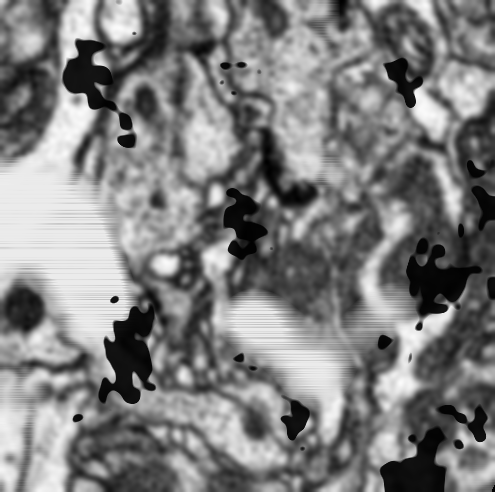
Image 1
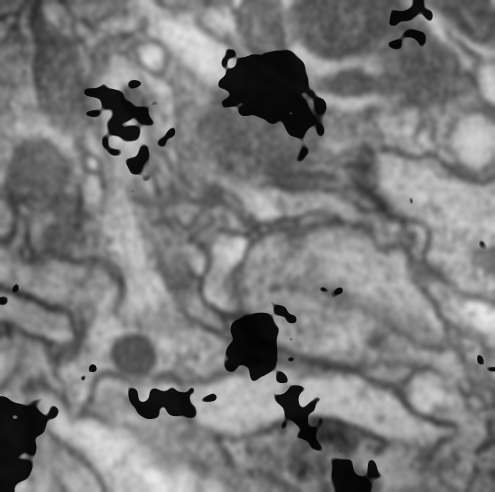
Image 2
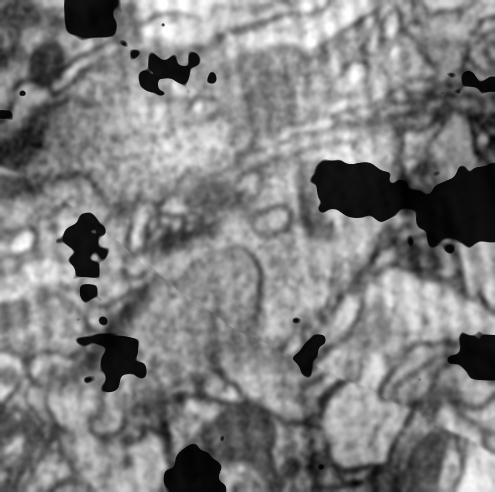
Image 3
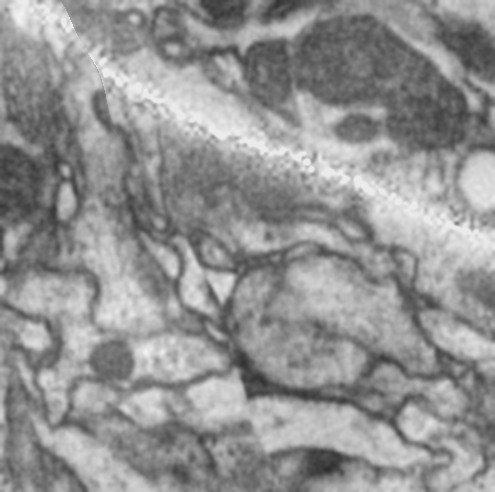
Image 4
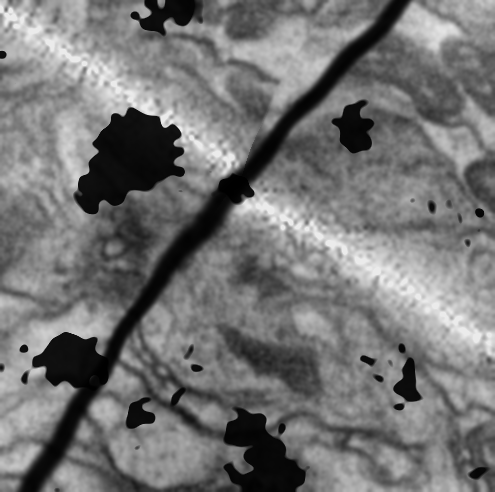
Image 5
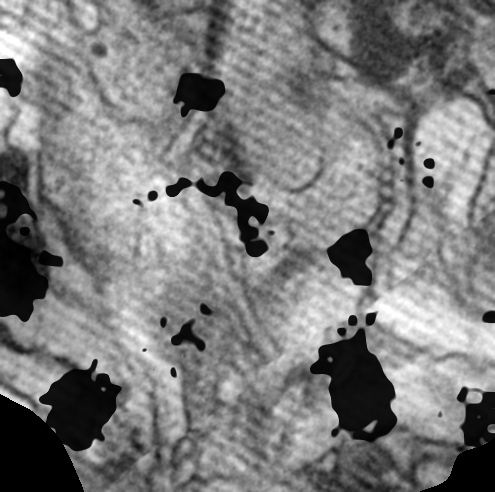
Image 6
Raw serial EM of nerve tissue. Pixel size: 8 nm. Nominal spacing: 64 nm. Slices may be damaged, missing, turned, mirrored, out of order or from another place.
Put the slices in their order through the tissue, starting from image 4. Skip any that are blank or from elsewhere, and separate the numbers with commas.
4, 2, 1, 5, 6, 3

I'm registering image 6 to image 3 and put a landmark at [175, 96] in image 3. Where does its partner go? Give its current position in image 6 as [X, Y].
[120, 242]

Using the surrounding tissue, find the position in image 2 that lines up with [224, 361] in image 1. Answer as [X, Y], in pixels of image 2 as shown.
[176, 153]

